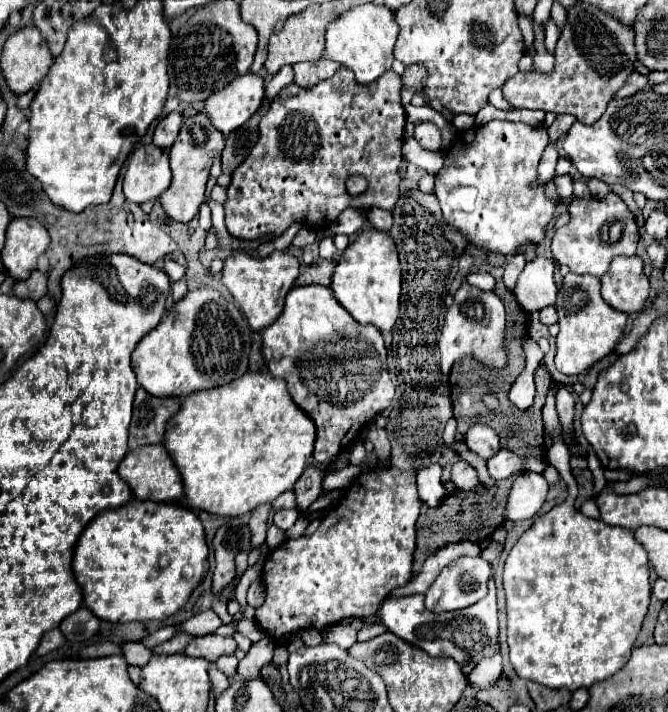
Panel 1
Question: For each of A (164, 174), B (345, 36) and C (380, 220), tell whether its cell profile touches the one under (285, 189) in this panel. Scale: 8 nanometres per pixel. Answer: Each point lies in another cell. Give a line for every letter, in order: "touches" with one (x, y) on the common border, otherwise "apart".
A: apart
B: touches (358, 81)
C: touches (379, 208)

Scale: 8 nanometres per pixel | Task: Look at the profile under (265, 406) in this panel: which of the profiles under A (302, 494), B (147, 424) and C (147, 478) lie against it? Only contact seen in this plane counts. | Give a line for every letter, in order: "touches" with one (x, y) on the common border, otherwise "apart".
A: touches (300, 475)
B: touches (169, 420)
C: touches (175, 467)

